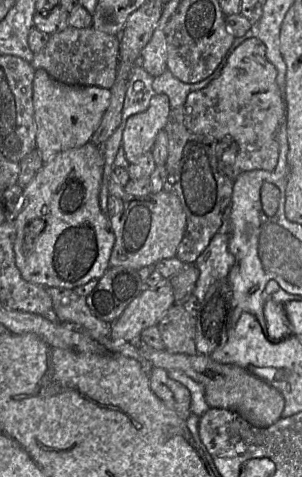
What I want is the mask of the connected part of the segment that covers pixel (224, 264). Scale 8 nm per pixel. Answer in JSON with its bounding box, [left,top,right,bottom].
[192,232,234,303]

